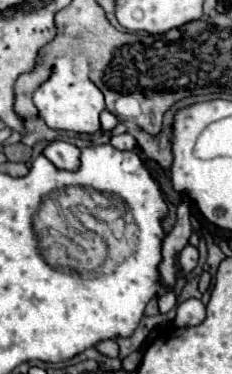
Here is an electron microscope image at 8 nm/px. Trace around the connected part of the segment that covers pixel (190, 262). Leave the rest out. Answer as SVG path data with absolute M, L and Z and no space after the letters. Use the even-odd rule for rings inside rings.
M187 244L187 246L183 248L183 252L181 252L181 266L183 266L183 272L185 272L185 274L189 274L189 272L197 266L197 258L199 258L197 248L191 246L191 244Z

